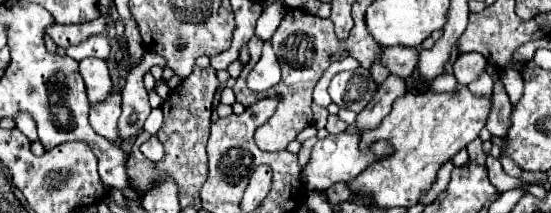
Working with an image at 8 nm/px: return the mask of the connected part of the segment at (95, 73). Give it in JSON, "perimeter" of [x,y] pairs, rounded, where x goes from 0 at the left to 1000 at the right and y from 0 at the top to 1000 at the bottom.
{"perimeter":[[[152,272],[145,291],[145,347],[156,385],[163,488],[189,479],[203,432],[203,366],[192,291],[181,272]]]}

